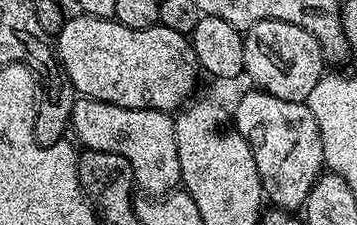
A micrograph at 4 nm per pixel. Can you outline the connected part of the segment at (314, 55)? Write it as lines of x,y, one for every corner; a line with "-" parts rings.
260,20
260,24
245,31
242,43
244,44
244,64
242,69
245,77
250,77
257,89
265,94
276,96
280,100
305,102
308,92
316,88
316,84
324,73
324,55
322,46
304,28
296,24
288,24
284,20

